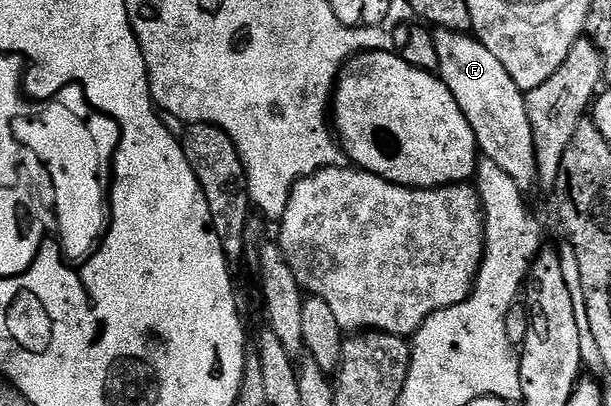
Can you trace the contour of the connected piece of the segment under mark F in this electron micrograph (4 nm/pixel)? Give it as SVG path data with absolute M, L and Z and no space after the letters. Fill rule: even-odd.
M436 28L434 35L437 43L438 76L442 77L444 83L449 87L453 99L457 99L465 119L469 119L475 132L475 141L479 144L480 154L493 159L507 175L518 183L520 189L530 190L530 185L536 184L539 172L533 147L533 127L529 123L524 90L519 89L517 83L513 83L509 71L505 71L505 67L501 67L497 55L493 55L493 51L489 51L489 47L482 45L478 37L471 33L458 33L452 29L441 28Z

